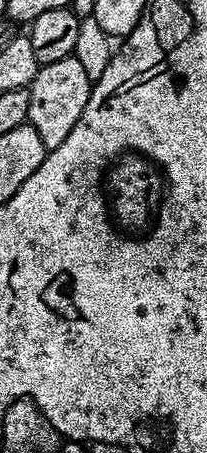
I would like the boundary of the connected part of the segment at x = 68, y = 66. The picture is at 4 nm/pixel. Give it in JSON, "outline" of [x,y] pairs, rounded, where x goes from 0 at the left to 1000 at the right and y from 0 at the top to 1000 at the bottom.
{"outline":[[[367,128],[256,132],[256,141],[193,146],[179,168],[140,192],[140,256],[130,269],[179,283],[179,300],[256,333],[353,291],[353,274],[391,265],[411,230],[430,230],[444,177],[411,163],[406,143]]]}

